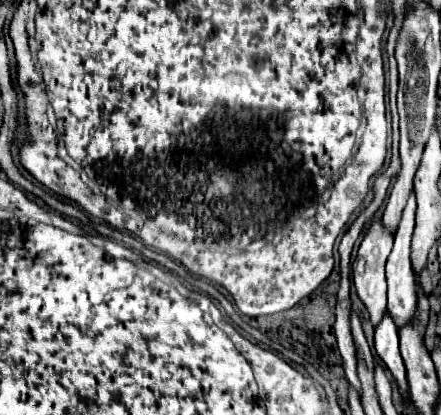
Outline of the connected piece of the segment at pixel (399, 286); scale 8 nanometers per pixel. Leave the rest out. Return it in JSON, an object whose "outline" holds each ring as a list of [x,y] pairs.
{"outline":[[[412,191],[402,211],[400,225],[396,229],[392,253],[386,261],[388,309],[392,311],[392,317],[396,319],[398,327],[402,327],[408,319],[412,319],[416,311],[416,281],[414,281],[412,263],[410,263],[414,215],[416,215],[416,193]]]}

